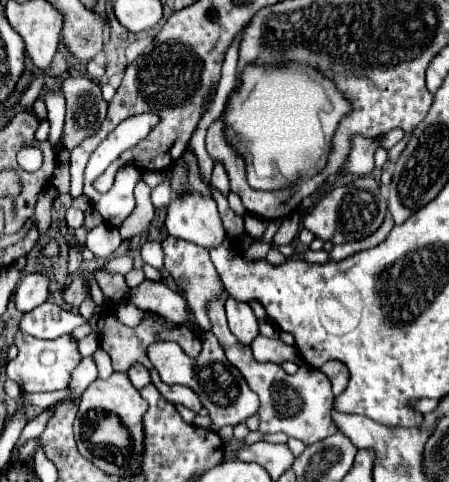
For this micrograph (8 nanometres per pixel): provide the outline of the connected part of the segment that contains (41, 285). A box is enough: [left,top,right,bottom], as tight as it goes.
[16,272,50,312]

